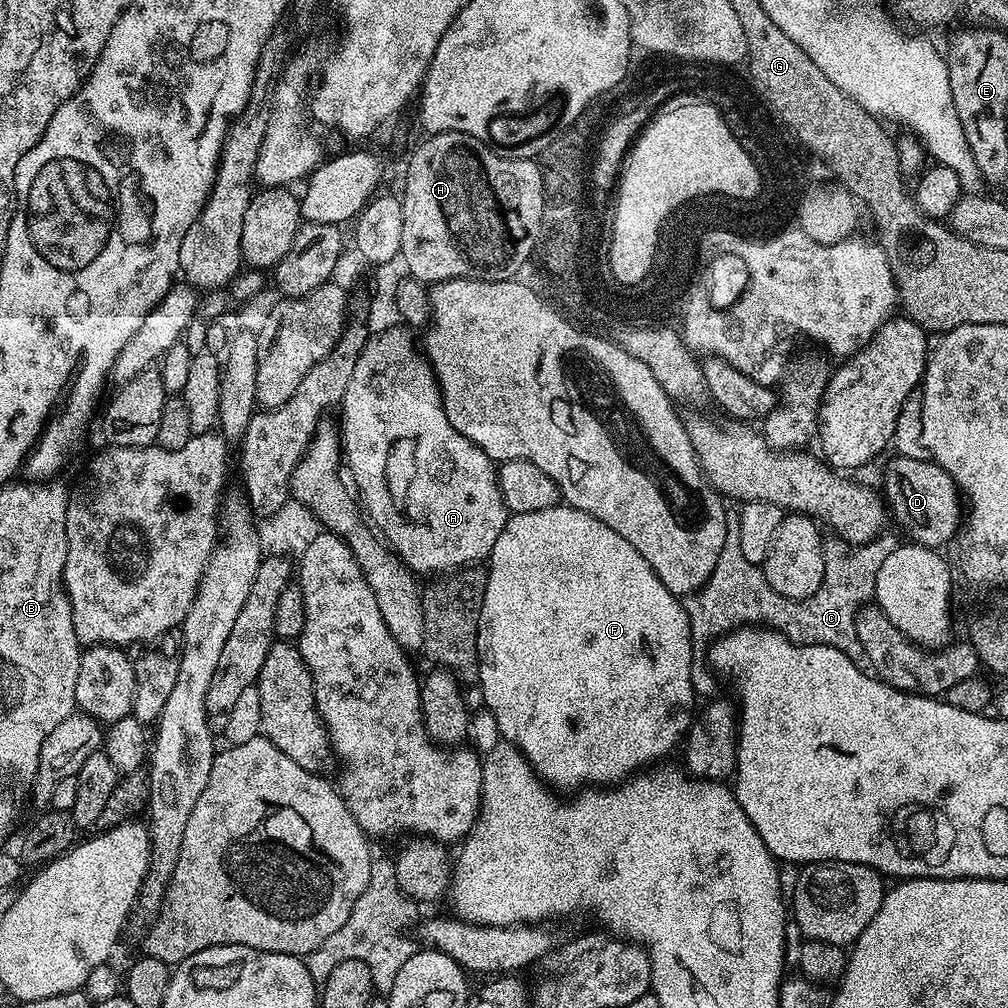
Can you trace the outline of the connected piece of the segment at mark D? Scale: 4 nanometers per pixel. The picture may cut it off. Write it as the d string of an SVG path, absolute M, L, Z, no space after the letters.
M897 454L892 458L882 468L882 495L890 509L891 519L900 523L911 543L943 549L943 544L957 535L962 524L962 496L954 478L950 478L950 474L946 474L946 470L931 458L919 460Z

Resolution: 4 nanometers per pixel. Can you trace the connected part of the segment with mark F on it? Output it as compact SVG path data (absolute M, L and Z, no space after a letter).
M557 506L550 510L534 510L534 514L512 514L509 515L502 534L498 534L498 542L494 542L492 555L486 561L486 571L485 596L481 604L480 621L477 626L477 658L480 661L478 687L484 692L483 707L492 715L492 720L496 723L497 730L504 735L501 737L507 743L514 744L520 749L520 753L531 764L533 773L539 776L545 785L551 786L553 789L572 788L571 790L583 790L589 786L615 786L627 780L629 776L647 769L657 762L663 761L660 759L676 743L677 747L685 739L686 733L691 728L694 719L692 703L697 703L698 700L696 693L692 690L692 679L690 678L690 666L692 665L692 631L690 630L688 615L684 609L681 597L674 595L670 590L666 590L666 586L662 586L662 578L658 578L658 574L654 574L650 562L646 562L646 558L642 558L642 554L638 554L638 550L634 550L634 546L630 546L630 542L626 542L626 538L622 538L622 534L614 534L614 530L610 530L610 526L606 526L606 522L598 522L598 518L594 518L577 508L567 506Z

